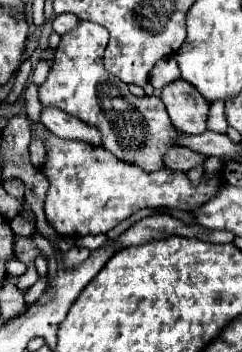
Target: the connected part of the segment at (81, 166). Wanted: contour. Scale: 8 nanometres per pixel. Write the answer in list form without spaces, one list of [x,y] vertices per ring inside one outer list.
[[[34,123],[32,137],[44,139],[48,147],[48,161],[44,165],[44,173],[50,181],[50,189],[46,193],[44,209],[46,219],[62,237],[106,233],[140,209],[152,209],[162,205],[176,207],[182,211],[188,207],[196,209],[208,199],[212,199],[224,185],[222,175],[216,175],[212,179],[202,177],[198,185],[192,185],[184,171],[160,169],[156,173],[148,173],[138,165],[128,165],[120,161],[104,147],[90,147],[82,141],[60,139],[40,123]]]

